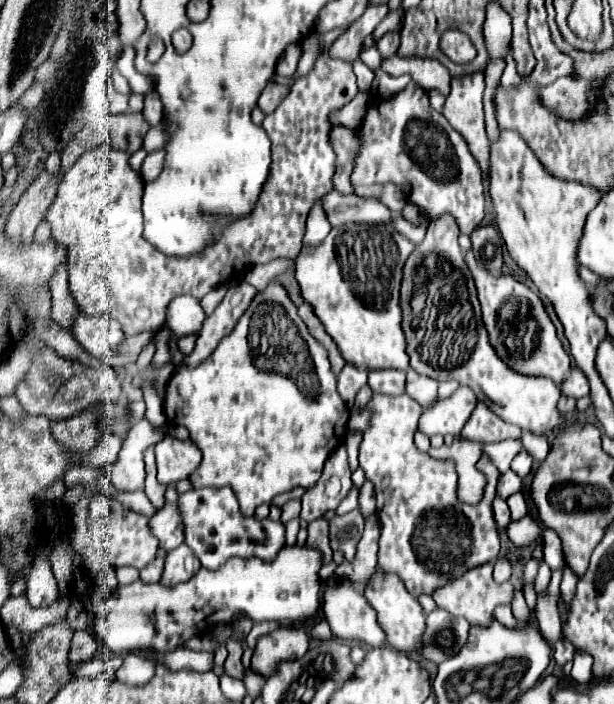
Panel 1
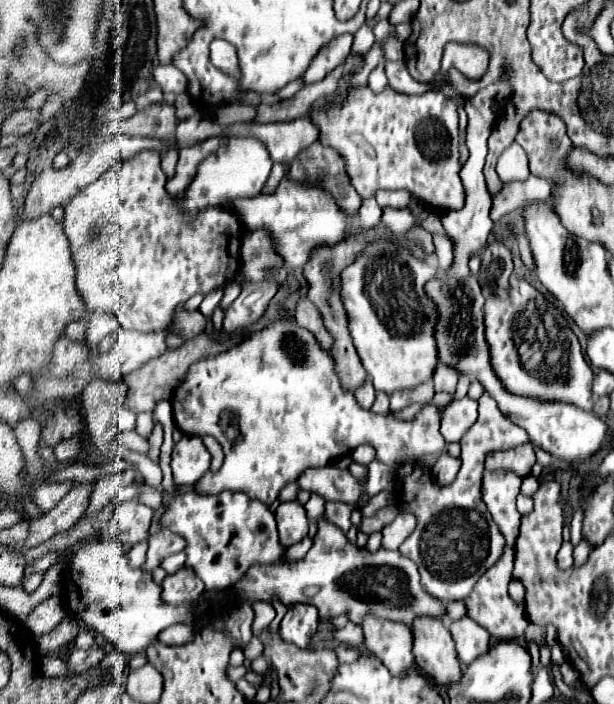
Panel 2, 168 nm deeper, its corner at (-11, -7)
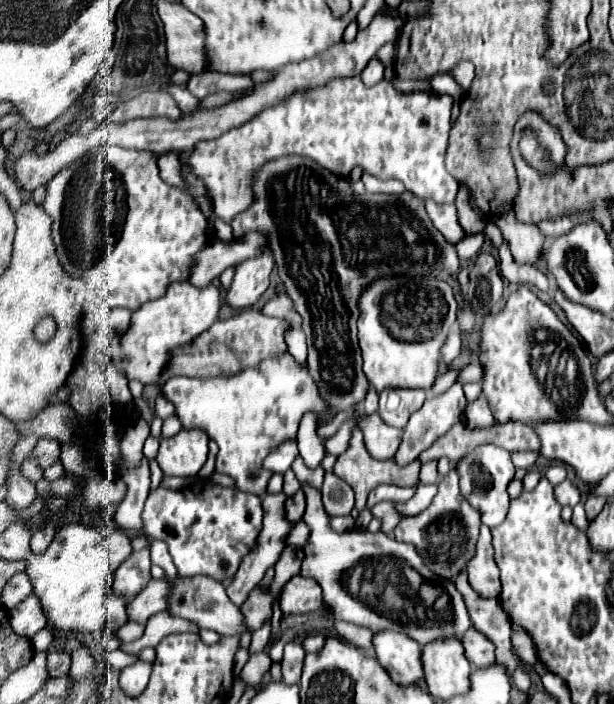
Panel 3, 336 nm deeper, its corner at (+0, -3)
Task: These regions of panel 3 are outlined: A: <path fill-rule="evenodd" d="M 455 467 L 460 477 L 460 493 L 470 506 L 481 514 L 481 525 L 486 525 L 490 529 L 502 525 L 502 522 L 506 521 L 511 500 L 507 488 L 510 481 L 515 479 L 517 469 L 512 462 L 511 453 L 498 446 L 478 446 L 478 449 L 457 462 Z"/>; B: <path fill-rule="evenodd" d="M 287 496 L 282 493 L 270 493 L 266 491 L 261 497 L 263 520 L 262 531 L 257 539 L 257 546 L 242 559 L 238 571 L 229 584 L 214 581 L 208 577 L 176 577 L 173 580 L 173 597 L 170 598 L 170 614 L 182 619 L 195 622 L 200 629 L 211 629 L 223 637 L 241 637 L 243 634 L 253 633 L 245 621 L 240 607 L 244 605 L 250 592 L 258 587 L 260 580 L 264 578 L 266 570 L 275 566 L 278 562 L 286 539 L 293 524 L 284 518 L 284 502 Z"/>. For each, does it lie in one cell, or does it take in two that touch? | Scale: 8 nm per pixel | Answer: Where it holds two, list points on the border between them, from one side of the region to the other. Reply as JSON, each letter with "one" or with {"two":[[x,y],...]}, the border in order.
{"A":"one","B":{"two":[[226,584],[225,593],[227,597],[239,607]]}}

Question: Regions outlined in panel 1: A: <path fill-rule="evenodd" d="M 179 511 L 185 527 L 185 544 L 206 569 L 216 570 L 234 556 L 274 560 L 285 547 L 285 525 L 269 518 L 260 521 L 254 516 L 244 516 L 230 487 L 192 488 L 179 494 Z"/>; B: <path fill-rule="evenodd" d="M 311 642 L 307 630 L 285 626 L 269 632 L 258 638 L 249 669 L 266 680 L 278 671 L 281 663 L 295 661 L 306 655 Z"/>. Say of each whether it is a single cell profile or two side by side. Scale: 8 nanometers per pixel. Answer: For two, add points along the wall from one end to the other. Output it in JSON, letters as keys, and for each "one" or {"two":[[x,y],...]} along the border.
{"A":"one","B":"one"}

